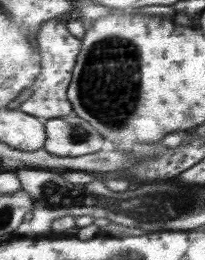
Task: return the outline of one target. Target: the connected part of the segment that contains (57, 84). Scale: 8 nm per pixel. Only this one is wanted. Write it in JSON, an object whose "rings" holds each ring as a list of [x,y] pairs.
{"rings":[[[57,18],[40,23],[40,28],[33,40],[41,54],[41,71],[34,79],[29,92],[21,98],[16,107],[26,114],[41,119],[44,123],[51,118],[65,117],[73,111],[68,100],[67,90],[71,83],[73,68],[81,49],[81,40],[74,37]]]}

